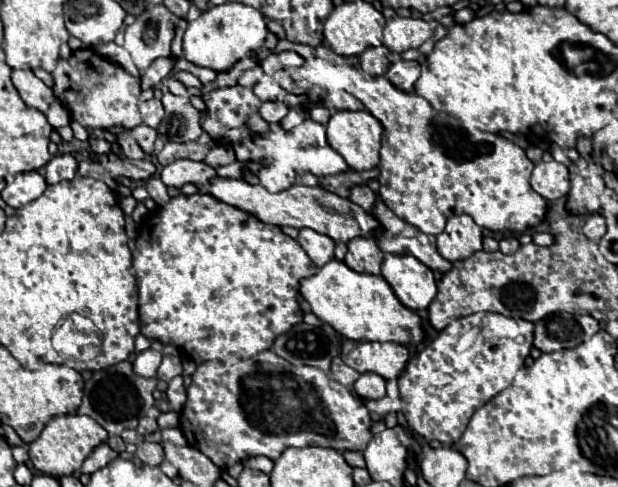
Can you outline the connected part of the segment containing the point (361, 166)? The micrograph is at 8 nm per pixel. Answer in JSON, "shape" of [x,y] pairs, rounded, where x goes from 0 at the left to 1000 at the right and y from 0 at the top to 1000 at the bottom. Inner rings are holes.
{"shape":[[[542,226],[529,251],[529,292],[539,300],[561,333],[561,341],[574,353],[600,349],[613,341],[613,304],[617,304],[617,275],[620,255],[607,246],[597,230],[568,230],[568,226]]]}

